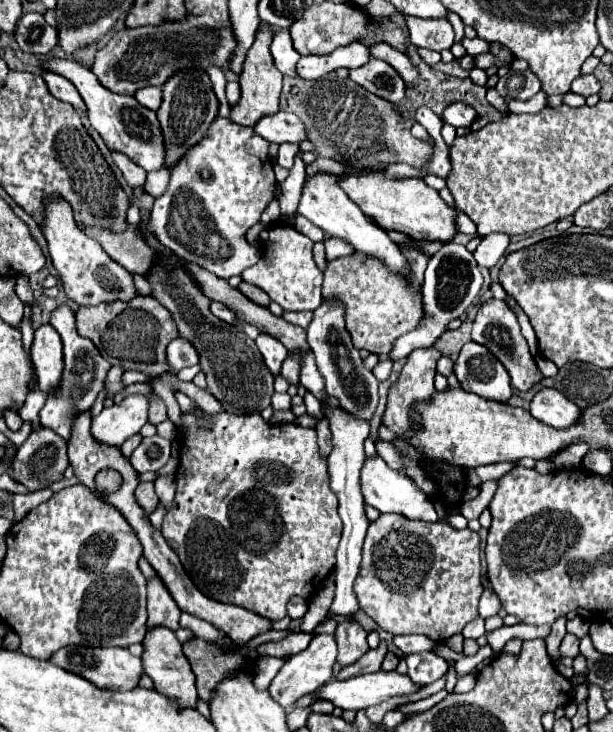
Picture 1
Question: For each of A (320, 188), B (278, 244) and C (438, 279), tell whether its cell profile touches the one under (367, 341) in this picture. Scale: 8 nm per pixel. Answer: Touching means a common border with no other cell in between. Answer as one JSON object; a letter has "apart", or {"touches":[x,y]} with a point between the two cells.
{"A":{"touches":[387,265]},"B":{"touches":[321,286]},"C":{"touches":[422,308]}}

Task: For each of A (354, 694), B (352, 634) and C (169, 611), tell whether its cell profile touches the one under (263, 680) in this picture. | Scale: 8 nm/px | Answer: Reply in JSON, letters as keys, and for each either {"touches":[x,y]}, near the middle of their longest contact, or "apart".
{"A":"apart","B":"apart","C":"apart"}

